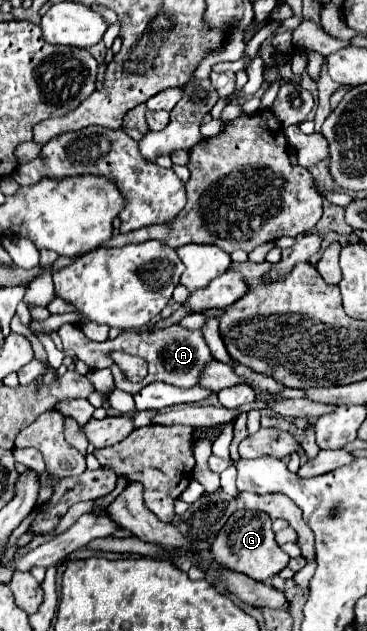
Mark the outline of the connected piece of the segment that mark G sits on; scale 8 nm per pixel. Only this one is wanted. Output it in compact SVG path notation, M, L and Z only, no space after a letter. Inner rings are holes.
M235 512L225 526L219 530L217 538L211 544L211 556L219 566L225 566L233 572L247 574L253 580L267 582L277 576L289 562L289 556L275 542L275 532L271 530L271 518L265 512Z

